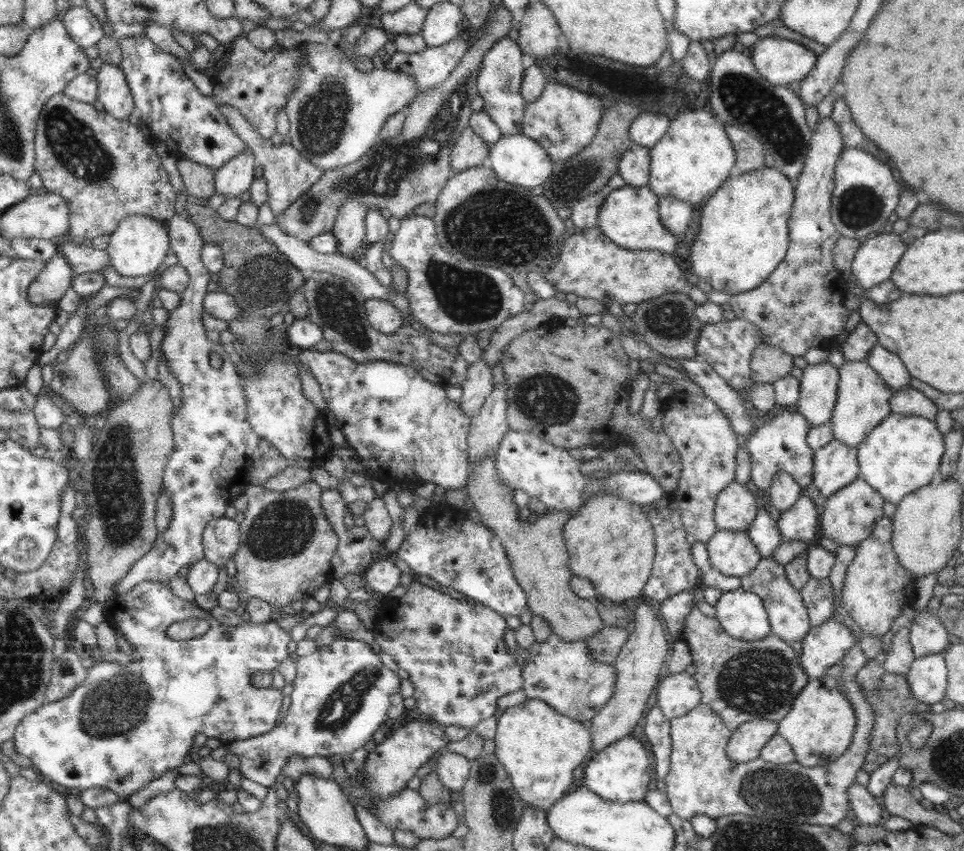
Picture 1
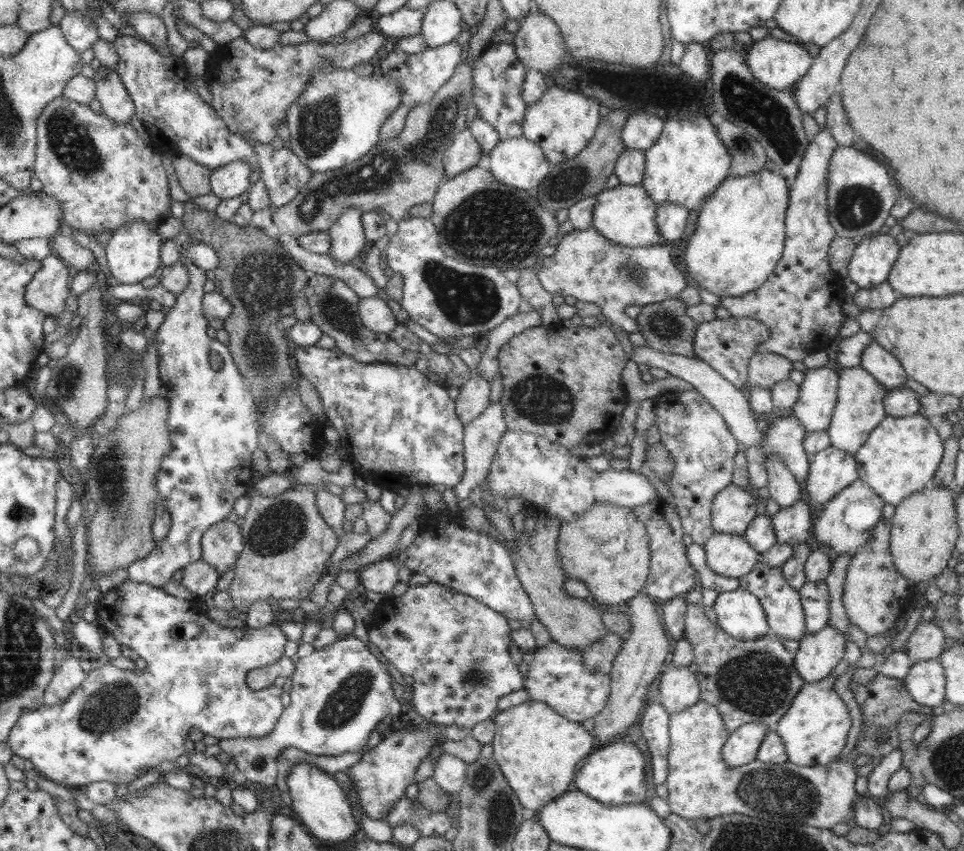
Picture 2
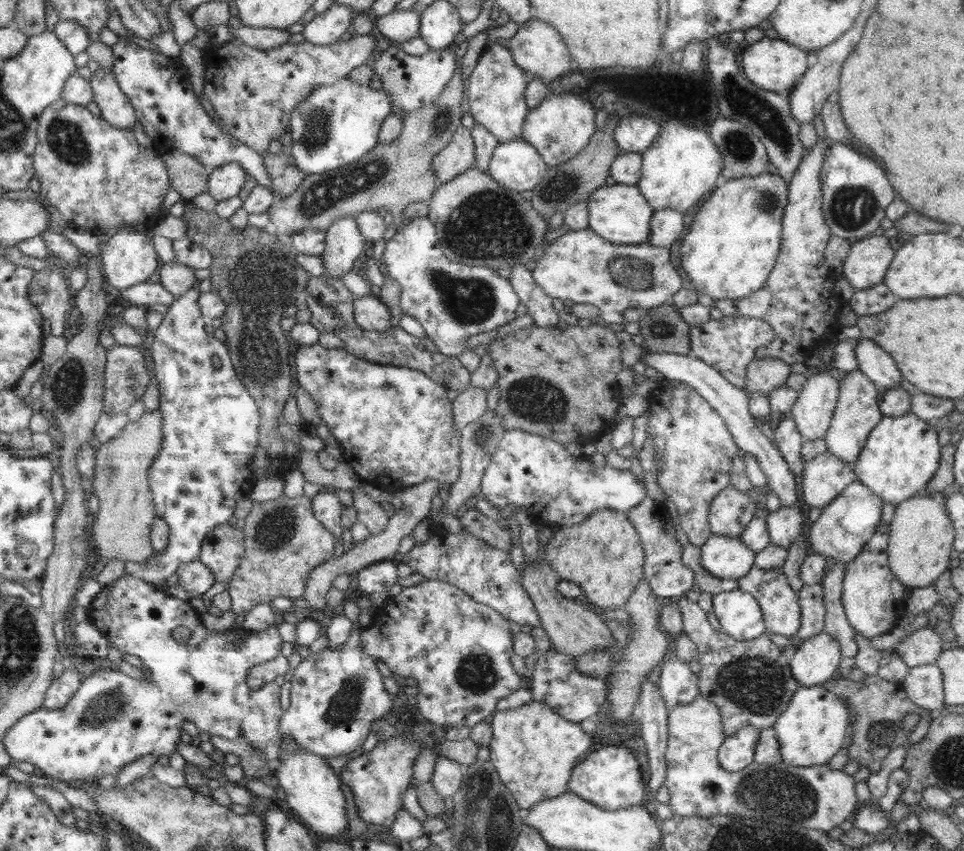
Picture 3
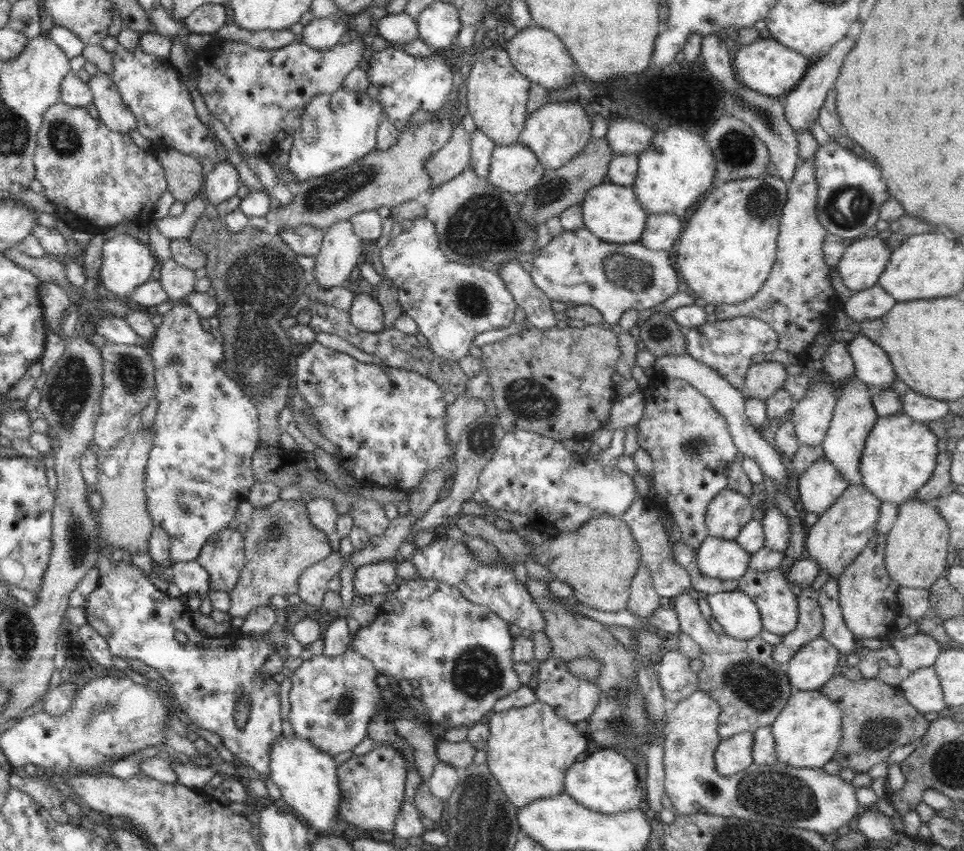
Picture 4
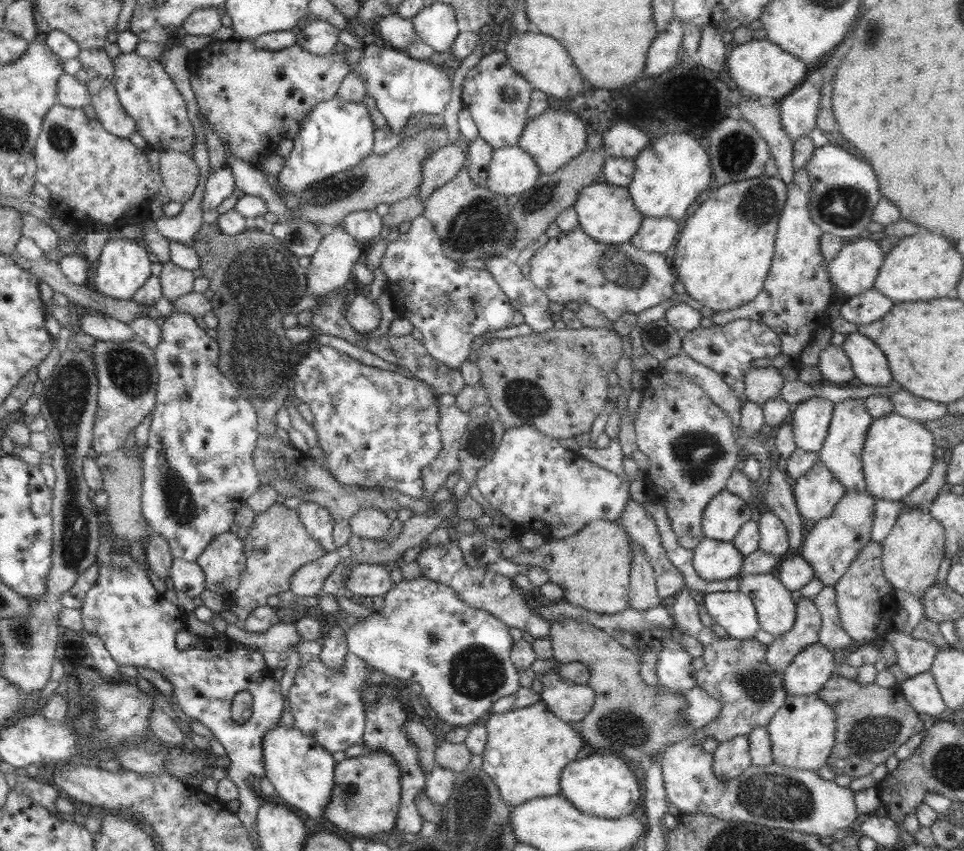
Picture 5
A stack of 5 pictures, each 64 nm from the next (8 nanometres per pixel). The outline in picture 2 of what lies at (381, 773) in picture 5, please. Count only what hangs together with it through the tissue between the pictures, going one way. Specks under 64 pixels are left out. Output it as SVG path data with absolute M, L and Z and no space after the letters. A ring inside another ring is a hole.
M429 726L429 730L400 730L386 735L384 739L362 754L362 760L352 764L348 775L356 785L360 806L366 811L368 817L386 821L386 813L392 809L394 801L400 799L406 792L406 787L415 782L415 774L419 764L430 756L432 748L438 744L441 730Z

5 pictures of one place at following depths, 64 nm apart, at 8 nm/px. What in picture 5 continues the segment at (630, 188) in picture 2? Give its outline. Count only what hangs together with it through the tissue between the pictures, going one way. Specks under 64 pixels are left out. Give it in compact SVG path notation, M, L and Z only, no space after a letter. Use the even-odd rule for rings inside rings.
M595 183L586 186L578 194L574 210L578 213L578 223L580 223L582 230L600 243L630 243L632 236L638 232L644 217L634 207L634 201L632 201L628 187L614 186L607 183Z

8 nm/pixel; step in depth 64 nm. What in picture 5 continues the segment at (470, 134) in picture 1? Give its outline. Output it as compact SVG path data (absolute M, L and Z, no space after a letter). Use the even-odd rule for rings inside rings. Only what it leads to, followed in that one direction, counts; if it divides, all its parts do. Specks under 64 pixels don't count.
M460 133L455 142L449 142L423 162L423 182L418 198L430 196L434 190L450 183L467 166L469 141Z

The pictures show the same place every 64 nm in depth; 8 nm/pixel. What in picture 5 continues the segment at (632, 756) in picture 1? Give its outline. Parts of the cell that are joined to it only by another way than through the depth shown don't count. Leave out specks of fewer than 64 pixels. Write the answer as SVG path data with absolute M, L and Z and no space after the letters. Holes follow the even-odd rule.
M591 750L587 757L570 762L563 768L559 794L584 813L610 819L624 817L641 808L642 792L636 781L635 768L612 752Z

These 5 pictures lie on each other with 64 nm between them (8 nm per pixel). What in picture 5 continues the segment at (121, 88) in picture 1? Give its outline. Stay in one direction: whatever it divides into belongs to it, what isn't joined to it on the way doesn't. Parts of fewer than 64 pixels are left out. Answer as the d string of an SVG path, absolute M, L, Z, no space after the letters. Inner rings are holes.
M94 77L85 84L90 91L90 102L103 128L118 136L128 138L136 132L135 121L125 112L110 78Z

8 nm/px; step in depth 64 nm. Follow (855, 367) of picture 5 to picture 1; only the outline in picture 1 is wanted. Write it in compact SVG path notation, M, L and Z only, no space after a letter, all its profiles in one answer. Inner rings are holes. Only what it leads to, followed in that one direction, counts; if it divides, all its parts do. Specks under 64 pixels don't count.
M876 344L870 348L865 360L866 363L870 364L870 367L874 368L874 371L882 376L882 379L886 381L892 390L898 391L910 386L912 376L906 370L904 361L882 345Z

